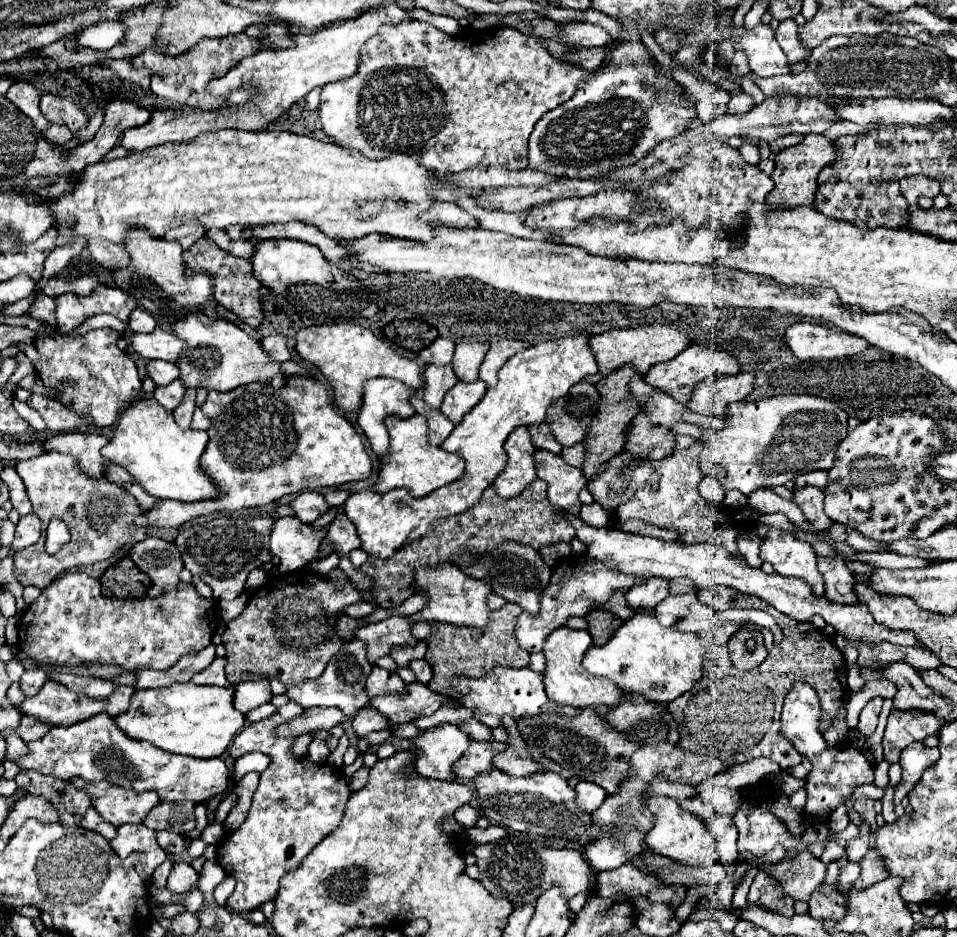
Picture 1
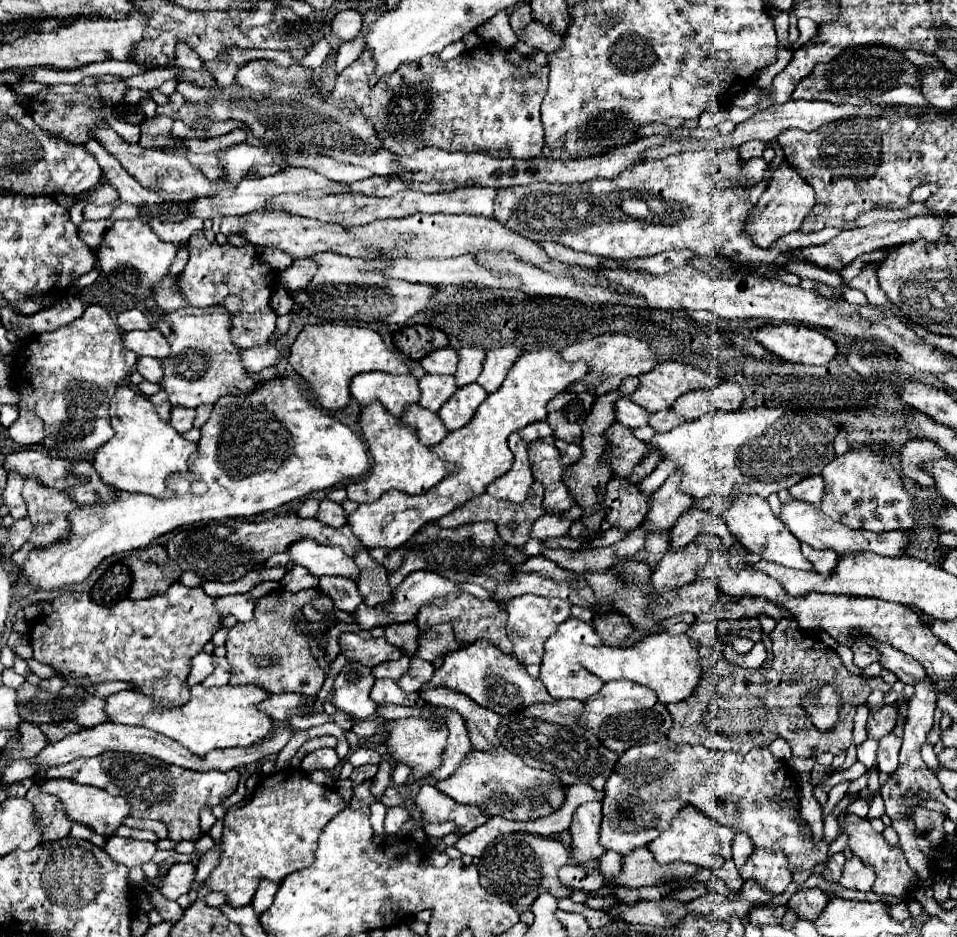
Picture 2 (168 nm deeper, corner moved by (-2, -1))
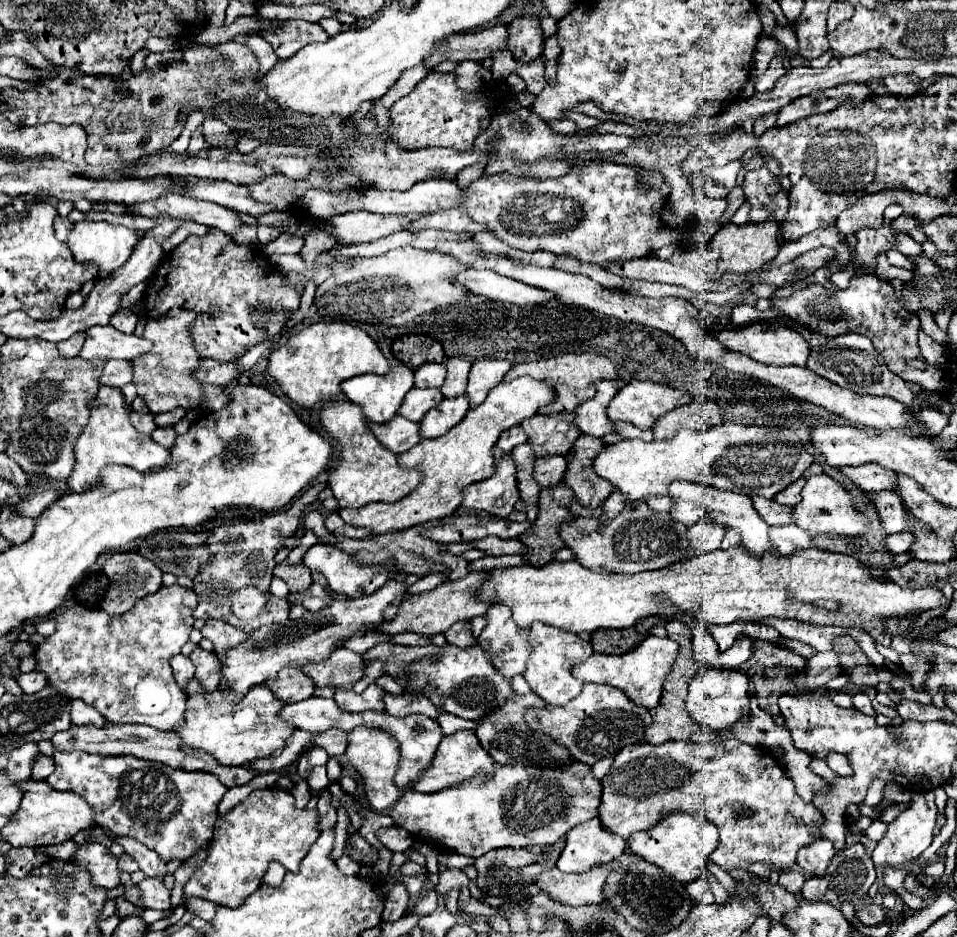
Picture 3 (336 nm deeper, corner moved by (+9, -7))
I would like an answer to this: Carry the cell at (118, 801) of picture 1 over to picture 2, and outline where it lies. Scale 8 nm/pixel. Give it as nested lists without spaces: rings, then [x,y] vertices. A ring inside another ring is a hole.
[[[55,779],[55,781],[45,781],[43,791],[57,795],[65,805],[67,815],[73,821],[83,821],[85,825],[91,825],[91,829],[95,829],[97,833],[101,833],[105,837],[111,837],[123,825],[123,819],[129,817],[129,813],[131,813],[131,805],[123,797],[113,797],[107,791],[95,789],[91,785],[79,785],[79,783],[73,783],[73,781]]]

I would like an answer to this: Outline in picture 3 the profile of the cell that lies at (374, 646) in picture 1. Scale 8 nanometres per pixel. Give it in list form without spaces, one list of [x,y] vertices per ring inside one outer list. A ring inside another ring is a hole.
[[[334,649],[332,655],[320,663],[302,667],[302,673],[312,679],[316,687],[352,687],[364,675],[366,661],[360,653],[348,649]]]

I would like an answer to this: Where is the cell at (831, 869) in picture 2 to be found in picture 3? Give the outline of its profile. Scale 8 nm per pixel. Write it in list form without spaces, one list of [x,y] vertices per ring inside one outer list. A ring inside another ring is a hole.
[[[816,839],[814,843],[802,847],[796,855],[796,863],[800,869],[808,871],[814,877],[820,877],[826,873],[826,867],[830,865],[834,857],[834,847],[828,843],[828,839]]]

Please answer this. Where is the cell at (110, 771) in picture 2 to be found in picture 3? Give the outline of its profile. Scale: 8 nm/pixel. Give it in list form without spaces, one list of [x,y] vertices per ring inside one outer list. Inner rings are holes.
[[[56,751],[54,765],[56,765],[54,773],[48,777],[48,785],[52,789],[72,791],[80,795],[92,807],[94,821],[100,827],[106,827],[116,835],[134,837],[136,841],[144,843],[148,849],[156,851],[164,863],[172,859],[186,861],[210,843],[214,821],[218,817],[218,803],[228,791],[228,787],[222,785],[218,777],[212,773],[186,771],[180,767],[174,769],[164,763],[146,761],[132,755],[102,757],[102,755],[90,755],[86,751]]]

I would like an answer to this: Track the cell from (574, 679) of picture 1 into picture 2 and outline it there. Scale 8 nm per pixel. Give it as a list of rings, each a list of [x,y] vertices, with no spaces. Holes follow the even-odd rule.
[[[569,617],[569,621],[559,625],[557,631],[545,641],[545,655],[541,661],[539,679],[543,681],[543,685],[547,687],[547,691],[553,699],[587,701],[591,695],[599,693],[599,689],[603,687],[603,681],[599,677],[595,677],[581,663],[577,663],[575,651],[579,651],[581,645],[601,645],[601,637],[595,633],[595,629],[589,623],[575,619],[575,617]]]

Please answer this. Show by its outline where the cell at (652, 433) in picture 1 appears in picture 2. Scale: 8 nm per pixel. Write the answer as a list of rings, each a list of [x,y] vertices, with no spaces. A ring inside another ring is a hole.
[[[611,425],[607,439],[613,445],[613,453],[607,455],[607,461],[611,463],[615,477],[629,477],[633,483],[641,483],[641,479],[653,473],[661,461],[659,451],[651,449],[649,443],[637,439],[625,425]]]

